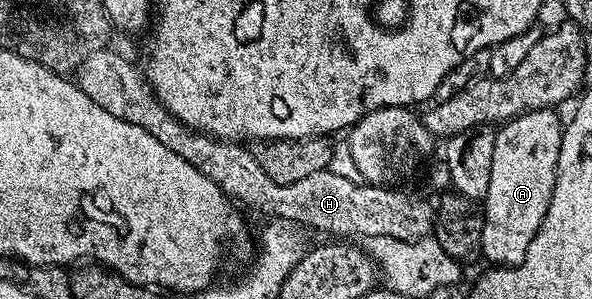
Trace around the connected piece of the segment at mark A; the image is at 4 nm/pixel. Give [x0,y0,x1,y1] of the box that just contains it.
[482,108,563,267]

